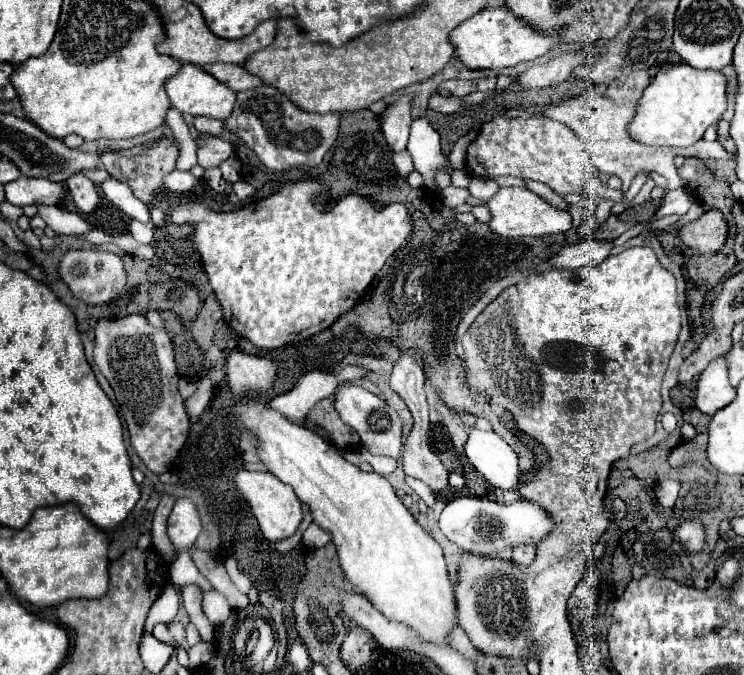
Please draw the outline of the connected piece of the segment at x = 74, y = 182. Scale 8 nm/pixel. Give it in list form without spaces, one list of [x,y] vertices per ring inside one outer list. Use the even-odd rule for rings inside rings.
[[[83,172],[73,174],[65,184],[67,184],[67,188],[69,188],[71,196],[73,196],[73,202],[77,204],[79,210],[91,212],[91,210],[97,206],[99,196],[97,196],[95,184],[93,184]]]

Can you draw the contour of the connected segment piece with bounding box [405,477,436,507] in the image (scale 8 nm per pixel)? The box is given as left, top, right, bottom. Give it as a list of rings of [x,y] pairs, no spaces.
[[[405,477],[407,485],[419,496],[429,507],[433,507],[436,502],[435,493],[426,485],[417,479]]]

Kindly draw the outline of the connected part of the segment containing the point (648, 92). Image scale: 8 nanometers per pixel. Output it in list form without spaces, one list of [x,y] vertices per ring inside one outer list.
[[[665,64],[659,68],[657,76],[645,88],[635,120],[629,126],[629,134],[649,146],[691,146],[703,138],[709,124],[721,120],[727,110],[727,78],[719,70],[695,70],[689,64]]]

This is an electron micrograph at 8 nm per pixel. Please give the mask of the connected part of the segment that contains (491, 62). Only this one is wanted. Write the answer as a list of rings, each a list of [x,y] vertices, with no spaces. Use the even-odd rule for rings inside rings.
[[[507,6],[485,8],[475,16],[461,22],[449,36],[455,46],[455,54],[467,68],[507,68],[519,62],[535,60],[551,52],[559,42],[563,42],[561,32],[545,32],[519,16],[513,16]]]

